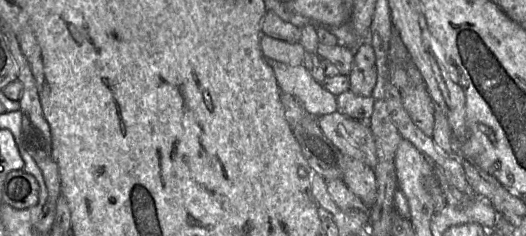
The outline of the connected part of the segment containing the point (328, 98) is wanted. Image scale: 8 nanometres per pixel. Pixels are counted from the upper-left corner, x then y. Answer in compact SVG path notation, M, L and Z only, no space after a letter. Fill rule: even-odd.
M264 57L274 70L280 92L294 96L313 116L322 116L337 111L336 96L318 83L302 64L290 66Z

